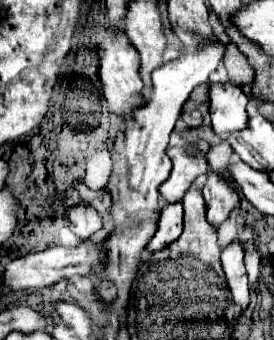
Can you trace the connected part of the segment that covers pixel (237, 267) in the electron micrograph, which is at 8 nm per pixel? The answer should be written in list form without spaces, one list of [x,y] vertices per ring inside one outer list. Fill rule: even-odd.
[[[233,241],[229,247],[225,247],[221,251],[221,265],[223,265],[225,277],[227,277],[231,295],[233,295],[233,303],[237,307],[241,307],[241,311],[245,311],[249,305],[249,283],[247,283],[247,275],[245,275],[243,255],[235,255],[235,249],[241,249],[241,253],[243,253],[243,247],[239,241],[237,243]]]

